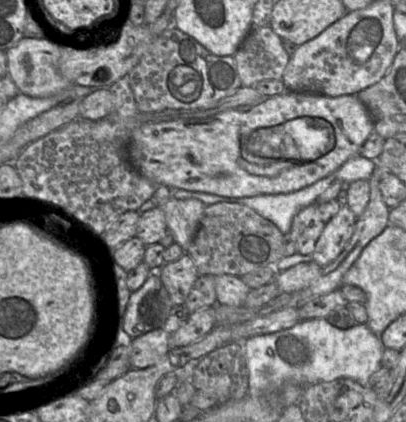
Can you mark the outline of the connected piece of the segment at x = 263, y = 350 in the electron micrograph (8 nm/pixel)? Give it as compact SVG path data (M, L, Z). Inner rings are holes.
M326 318L300 321L291 328L271 334L250 337L243 342L249 372L248 396L259 398L286 381L306 386L350 378L363 385L378 371L384 347L380 337L366 324L355 324L349 329L339 329Z

